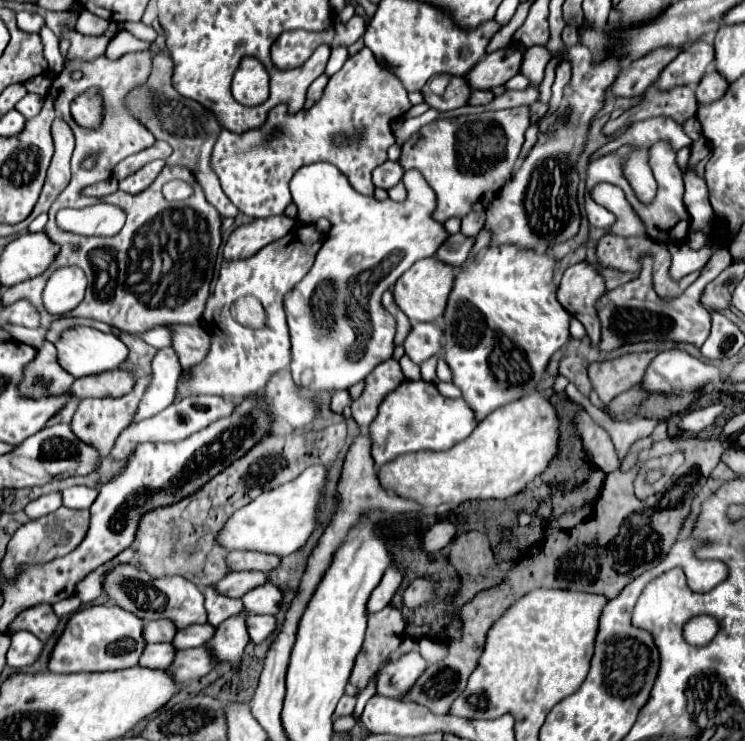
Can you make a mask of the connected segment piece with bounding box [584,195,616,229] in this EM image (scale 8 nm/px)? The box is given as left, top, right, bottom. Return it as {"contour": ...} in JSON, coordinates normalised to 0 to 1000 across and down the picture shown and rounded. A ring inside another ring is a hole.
{"contour":[[[787,263],[784,271],[787,271],[784,279],[787,279],[787,287],[789,287],[789,298],[792,298],[792,304],[805,309],[816,309],[826,301],[826,290],[815,282],[811,282],[808,277],[797,274],[797,269],[795,269],[792,263]]]}

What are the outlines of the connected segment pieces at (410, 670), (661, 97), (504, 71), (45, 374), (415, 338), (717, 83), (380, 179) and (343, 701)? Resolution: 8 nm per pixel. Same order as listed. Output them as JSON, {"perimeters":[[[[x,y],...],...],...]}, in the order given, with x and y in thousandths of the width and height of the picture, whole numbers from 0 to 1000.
{"perimeters":[[[[550,879],[534,889],[526,889],[507,911],[507,935],[529,943],[545,943],[545,935],[550,935],[572,900],[574,897],[561,879]]],[[[870,117],[862,139],[835,152],[831,159],[816,163],[808,179],[819,186],[840,166],[862,163],[870,158],[897,158],[915,166],[932,155],[934,155],[934,136],[932,136],[932,123],[926,117],[907,117],[902,123],[883,123],[878,117]]],[[[668,66],[652,74],[626,107],[631,109],[634,120],[660,120],[666,115],[677,115],[682,107],[698,99],[703,74],[693,66]]],[[[67,460],[51,471],[48,487],[43,487],[35,498],[35,509],[30,514],[30,530],[35,536],[59,536],[59,533],[81,533],[91,528],[99,517],[99,509],[78,493],[75,468]]],[[[556,436],[542,460],[542,471],[558,493],[588,479],[593,471],[593,441],[585,436]]],[[[953,96],[948,104],[942,104],[942,109],[934,117],[934,136],[937,142],[953,142],[964,136],[974,120],[974,109],[969,109],[969,104],[964,104],[961,96]]],[[[518,217],[507,228],[502,228],[502,233],[499,233],[502,250],[513,252],[513,255],[529,252],[532,247],[540,244],[540,239],[542,239],[542,228],[540,228],[540,223],[534,217]]],[[[459,938],[456,946],[454,946],[454,954],[451,954],[451,968],[456,965],[467,965],[475,960],[475,951],[478,951],[478,941],[470,941],[470,938]]]]}

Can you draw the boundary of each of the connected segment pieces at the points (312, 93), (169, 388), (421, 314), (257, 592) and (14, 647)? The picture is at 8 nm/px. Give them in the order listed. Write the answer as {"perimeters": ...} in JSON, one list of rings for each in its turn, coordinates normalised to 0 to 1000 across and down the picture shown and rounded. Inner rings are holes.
{"perimeters":[[[[430,101],[430,104],[427,104],[427,107],[413,117],[413,131],[411,131],[411,144],[408,144],[408,147],[416,147],[416,142],[421,142],[421,139],[432,131],[432,123],[435,123],[440,107],[443,107],[443,104]]],[[[228,468],[212,471],[212,476],[204,487],[204,503],[207,503],[204,520],[201,520],[199,530],[191,536],[188,552],[185,552],[180,568],[209,560],[217,552],[223,552],[226,544],[231,544],[231,538],[236,533],[236,520],[239,520],[242,503],[244,503],[239,476],[231,476]]],[[[583,347],[564,350],[556,360],[550,360],[529,385],[529,404],[534,414],[550,428],[550,433],[591,433],[599,417],[601,398],[607,393],[612,374],[612,363],[599,358]]],[[[357,787],[357,789],[349,789],[346,795],[338,795],[336,800],[330,800],[330,806],[325,806],[325,811],[328,811],[330,825],[338,830],[344,830],[344,827],[370,830],[376,825],[379,806],[381,806],[381,800],[376,792]]],[[[35,852],[19,854],[16,870],[13,870],[11,884],[8,884],[8,897],[16,903],[40,900],[51,892],[56,876],[59,876],[56,865],[51,865],[43,854],[35,854]]]]}

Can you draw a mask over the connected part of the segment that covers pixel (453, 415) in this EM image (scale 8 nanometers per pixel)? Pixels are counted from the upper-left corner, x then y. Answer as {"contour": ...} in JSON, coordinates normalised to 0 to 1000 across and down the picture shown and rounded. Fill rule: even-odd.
{"contour":[[[569,511],[542,514],[529,528],[523,528],[507,549],[505,565],[494,576],[494,590],[499,598],[499,617],[505,630],[532,619],[540,611],[553,611],[564,606],[599,609],[612,598],[623,595],[636,582],[636,560],[623,538],[596,536],[583,517]]]}

